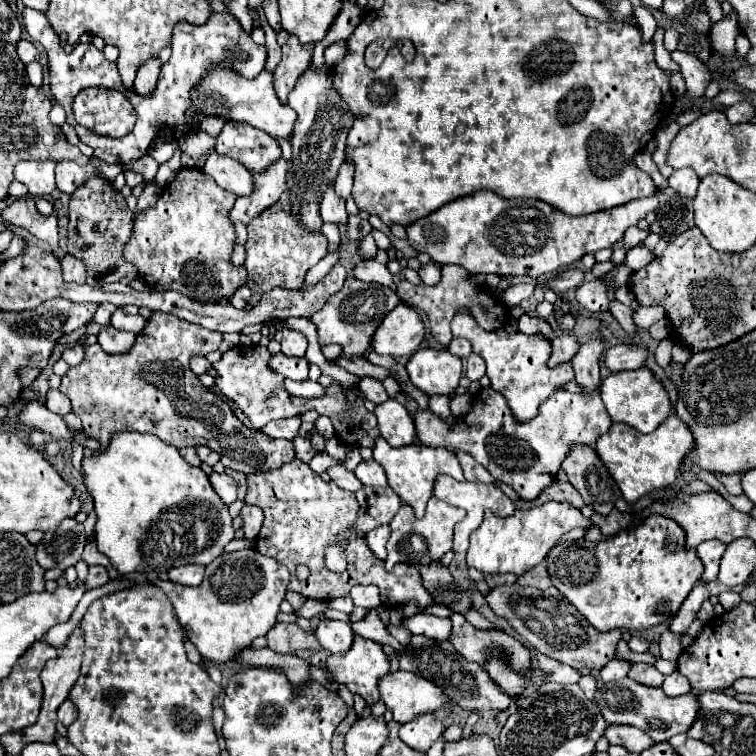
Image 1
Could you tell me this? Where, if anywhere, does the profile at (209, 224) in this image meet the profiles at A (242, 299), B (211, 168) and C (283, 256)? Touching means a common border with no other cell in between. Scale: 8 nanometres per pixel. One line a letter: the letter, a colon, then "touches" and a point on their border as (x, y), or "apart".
A: touches (235, 292)
B: touches (217, 183)
C: touches (246, 271)

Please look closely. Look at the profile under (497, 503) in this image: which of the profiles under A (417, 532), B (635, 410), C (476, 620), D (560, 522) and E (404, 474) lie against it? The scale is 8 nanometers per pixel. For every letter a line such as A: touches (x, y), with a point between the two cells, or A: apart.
A: touches (458, 522)
B: apart
C: apart
D: touches (481, 523)
E: touches (449, 476)

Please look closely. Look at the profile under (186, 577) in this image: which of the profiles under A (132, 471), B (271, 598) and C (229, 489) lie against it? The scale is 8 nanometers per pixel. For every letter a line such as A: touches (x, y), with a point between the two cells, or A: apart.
A: touches (186, 564)
B: touches (190, 585)
C: apart

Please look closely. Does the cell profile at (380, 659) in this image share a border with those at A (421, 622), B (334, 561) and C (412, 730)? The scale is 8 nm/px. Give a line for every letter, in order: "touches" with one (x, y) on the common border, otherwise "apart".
A: apart
B: apart
C: apart

